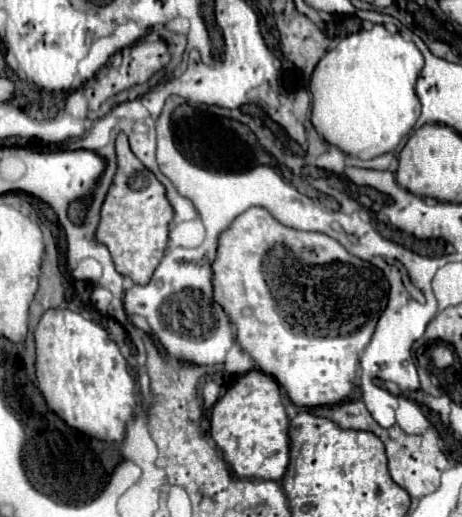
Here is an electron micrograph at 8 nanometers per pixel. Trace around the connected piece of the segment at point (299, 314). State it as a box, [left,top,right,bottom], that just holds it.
[212,206,388,408]

